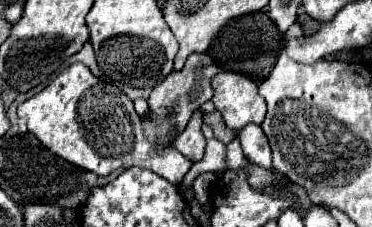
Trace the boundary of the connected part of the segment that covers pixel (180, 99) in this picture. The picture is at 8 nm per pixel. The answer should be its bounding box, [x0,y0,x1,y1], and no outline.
[148,54,218,130]

